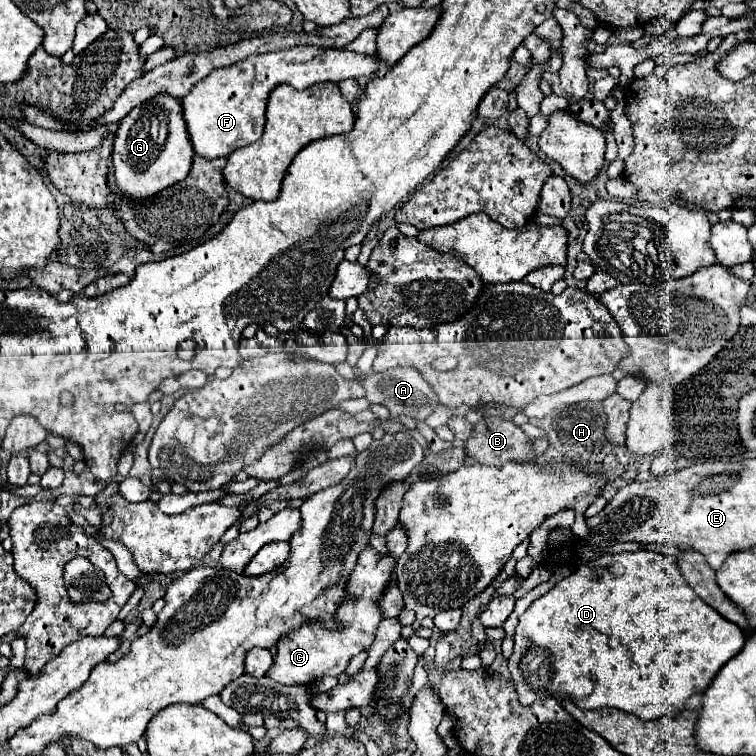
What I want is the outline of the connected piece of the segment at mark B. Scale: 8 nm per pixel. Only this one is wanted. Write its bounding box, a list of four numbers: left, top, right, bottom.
[466,417,536,465]

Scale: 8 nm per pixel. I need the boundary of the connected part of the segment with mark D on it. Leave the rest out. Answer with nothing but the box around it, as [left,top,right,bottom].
[510,551,744,719]

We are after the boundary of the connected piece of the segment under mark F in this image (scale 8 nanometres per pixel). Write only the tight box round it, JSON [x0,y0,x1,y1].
[182,45,380,159]

